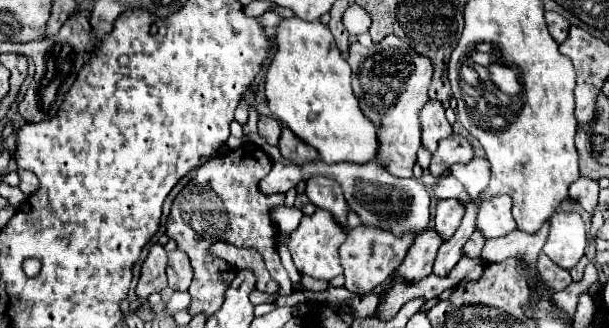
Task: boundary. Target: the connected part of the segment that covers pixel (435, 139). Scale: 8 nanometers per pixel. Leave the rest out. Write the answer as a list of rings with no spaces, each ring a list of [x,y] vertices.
[[[429,100],[421,110],[421,122],[423,122],[423,144],[429,152],[437,150],[437,144],[441,138],[451,136],[451,124],[445,118],[445,108],[439,100]]]

